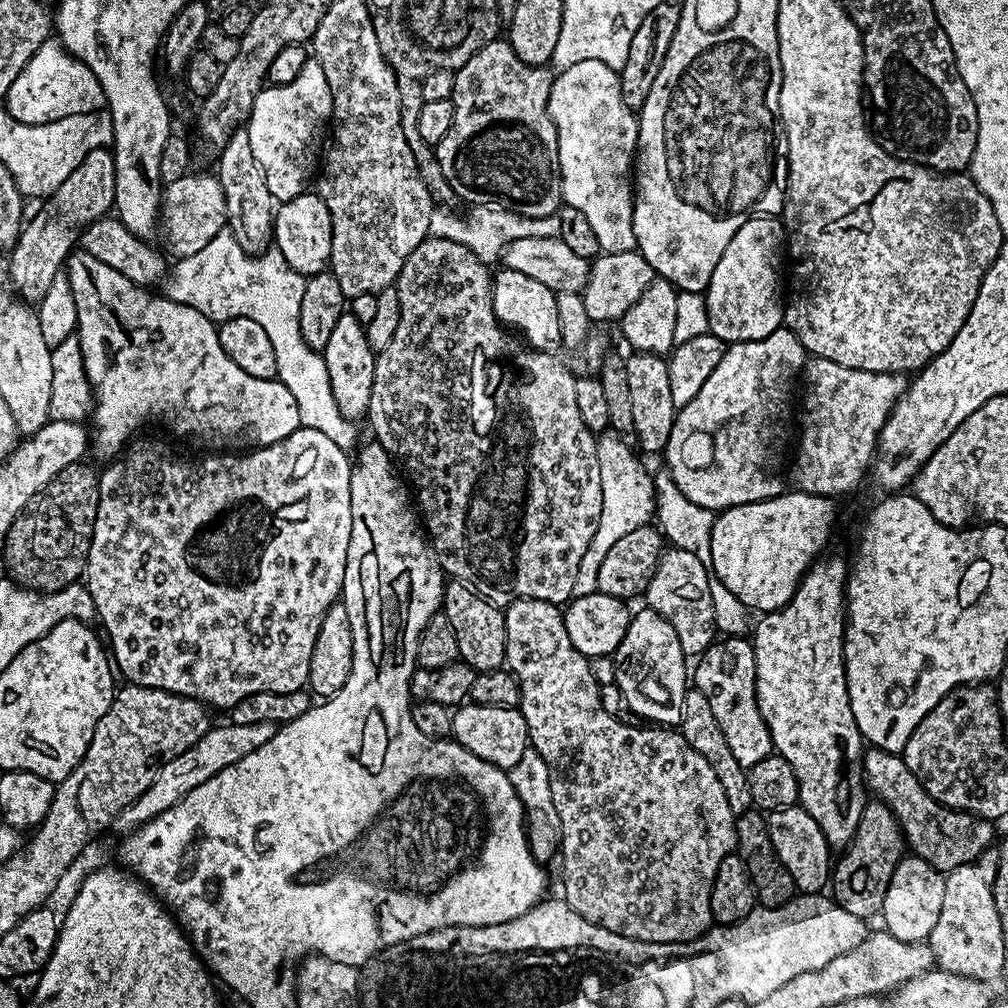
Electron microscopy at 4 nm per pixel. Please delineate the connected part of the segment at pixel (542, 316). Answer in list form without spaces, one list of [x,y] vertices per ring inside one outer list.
[[[503,267],[493,275],[492,308],[501,325],[524,334],[525,343],[535,351],[557,353],[562,347],[556,293],[548,286]]]

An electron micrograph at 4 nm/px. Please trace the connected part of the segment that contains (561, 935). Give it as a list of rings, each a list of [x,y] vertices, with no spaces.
[[[800,894],[790,902],[777,908],[757,906],[745,920],[737,924],[713,926],[687,944],[663,944],[662,942],[642,942],[614,934],[594,922],[586,922],[563,898],[545,899],[531,908],[526,914],[502,924],[500,936],[492,943],[501,944],[503,948],[560,948],[564,944],[592,944],[595,948],[604,948],[604,952],[616,952],[628,956],[628,960],[645,960],[647,956],[664,956],[671,952],[709,952],[716,948],[728,960],[732,960],[730,973],[746,982],[747,999],[755,1002],[774,994],[778,986],[786,986],[790,978],[806,974],[810,970],[822,970],[826,962],[854,950],[870,934],[861,917],[850,914],[828,894]]]

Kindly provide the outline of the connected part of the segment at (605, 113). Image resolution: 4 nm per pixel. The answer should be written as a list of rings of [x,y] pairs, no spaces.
[[[587,60],[555,73],[548,113],[558,134],[560,194],[563,203],[582,210],[598,237],[601,253],[637,251],[634,238],[634,161],[640,133],[637,113],[622,102],[617,69]]]

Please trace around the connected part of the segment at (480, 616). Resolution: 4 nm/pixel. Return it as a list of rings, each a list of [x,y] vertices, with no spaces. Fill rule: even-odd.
[[[452,578],[444,586],[442,615],[450,618],[450,626],[458,641],[458,654],[464,663],[474,671],[489,672],[505,667],[506,664],[506,622],[504,613],[486,597],[478,594],[470,585]]]

